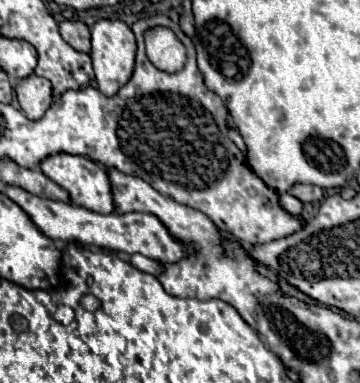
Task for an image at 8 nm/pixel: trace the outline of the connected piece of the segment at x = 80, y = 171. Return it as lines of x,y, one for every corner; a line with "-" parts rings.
53,154
47,156
45,160
41,160
39,164
41,172
53,180
55,184
59,184
63,190
69,192
69,202
81,208
87,208
91,212
99,212
99,214
111,214
113,212
113,196
111,196
111,184
107,178
107,172
103,166
97,166
93,160
85,158
85,156
73,156
73,154

